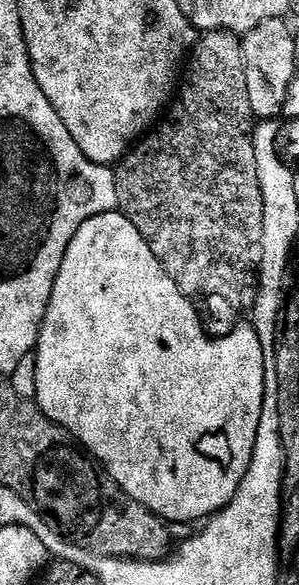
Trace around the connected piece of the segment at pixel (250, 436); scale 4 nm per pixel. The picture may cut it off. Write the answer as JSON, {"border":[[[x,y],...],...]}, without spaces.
{"border":[[[118,210],[106,211],[104,215],[98,215],[89,221],[85,221],[85,225],[81,225],[81,229],[77,229],[77,237],[73,237],[73,241],[69,241],[69,249],[65,249],[65,261],[61,261],[61,273],[57,273],[57,281],[53,285],[53,293],[49,297],[47,312],[39,330],[39,345],[33,352],[35,364],[37,365],[37,393],[34,400],[39,404],[40,409],[57,425],[64,427],[74,439],[80,439],[83,445],[88,447],[94,453],[95,458],[103,464],[106,474],[111,475],[113,481],[117,481],[121,485],[124,493],[129,497],[133,497],[133,501],[145,505],[145,509],[149,509],[155,515],[158,515],[160,519],[171,525],[176,525],[175,523],[191,523],[194,519],[206,521],[211,516],[218,515],[223,508],[231,504],[237,489],[241,485],[241,481],[245,477],[245,473],[249,469],[249,465],[253,461],[253,447],[257,445],[257,425],[261,425],[261,409],[265,401],[265,353],[261,345],[261,337],[257,337],[254,327],[240,325],[233,329],[233,333],[230,333],[228,336],[211,338],[204,327],[200,312],[198,310],[195,312],[195,307],[191,303],[194,302],[184,295],[181,288],[165,273],[161,261],[157,261],[157,257],[153,253],[153,249],[149,249],[145,237],[141,237],[141,233],[137,233],[137,225],[133,225],[133,221],[129,221],[127,216]]]}

